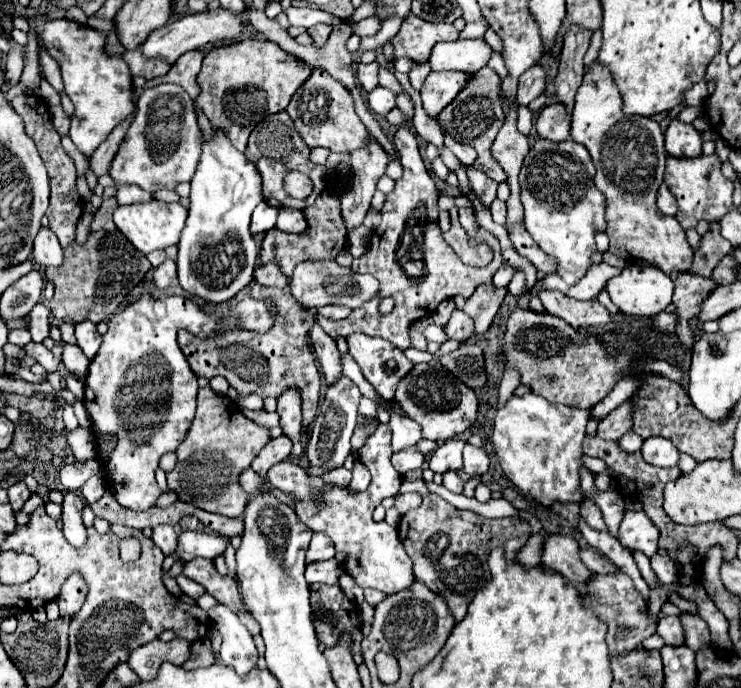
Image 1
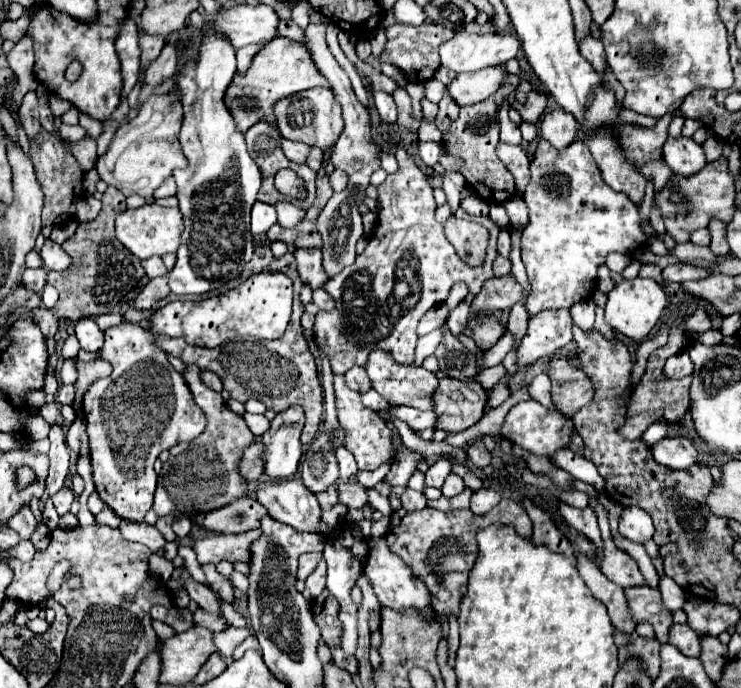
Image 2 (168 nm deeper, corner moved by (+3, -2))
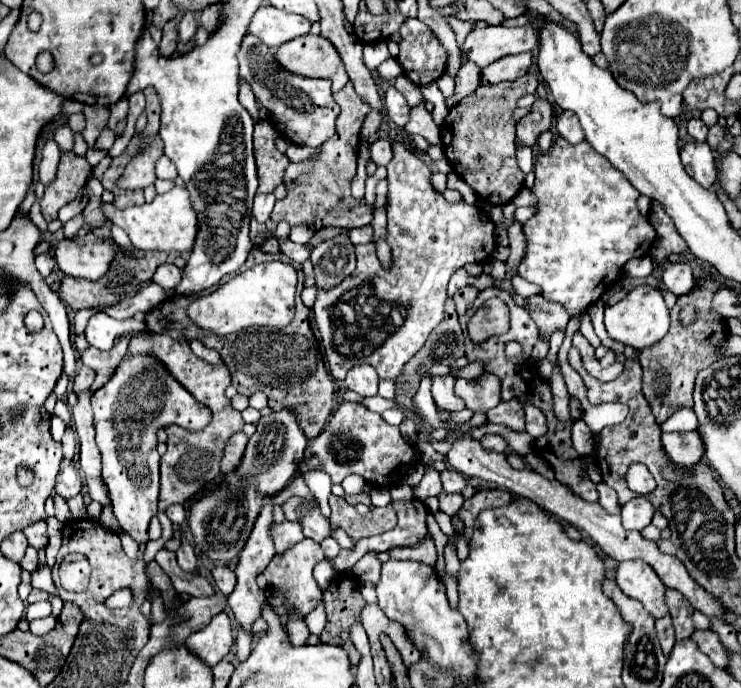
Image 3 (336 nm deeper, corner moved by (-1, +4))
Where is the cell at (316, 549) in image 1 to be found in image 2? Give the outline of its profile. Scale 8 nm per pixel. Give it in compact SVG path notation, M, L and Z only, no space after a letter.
M308 552L308 554L302 554L300 558L298 558L298 580L306 580L308 578L308 574L316 568L316 564L318 564L318 560L322 558L322 554L320 552Z

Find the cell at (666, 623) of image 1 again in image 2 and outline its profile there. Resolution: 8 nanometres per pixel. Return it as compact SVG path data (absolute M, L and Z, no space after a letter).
M674 624L670 630L670 644L686 656L700 656L700 636L688 624Z

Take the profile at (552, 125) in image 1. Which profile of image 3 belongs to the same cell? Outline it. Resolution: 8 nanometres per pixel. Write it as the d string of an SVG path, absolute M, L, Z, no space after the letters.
M562 112L556 118L556 130L562 138L566 138L570 144L578 144L584 140L584 132L576 120L576 116L572 112Z

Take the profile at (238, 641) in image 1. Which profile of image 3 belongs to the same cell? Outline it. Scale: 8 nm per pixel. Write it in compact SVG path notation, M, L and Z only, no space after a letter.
M182 542L182 546L178 548L176 556L178 556L178 566L184 572L198 574L198 558L196 558L196 554L194 554L194 550L192 550L192 546L188 542Z

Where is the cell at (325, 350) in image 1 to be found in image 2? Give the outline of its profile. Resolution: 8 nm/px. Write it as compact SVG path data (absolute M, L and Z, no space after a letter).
M334 376L334 388L336 388L336 408L338 408L338 420L344 428L344 446L354 454L354 460L358 464L358 470L376 470L378 466L386 464L392 458L392 430L388 430L386 422L370 408L366 408L360 402L360 394L352 392L344 384L344 376Z

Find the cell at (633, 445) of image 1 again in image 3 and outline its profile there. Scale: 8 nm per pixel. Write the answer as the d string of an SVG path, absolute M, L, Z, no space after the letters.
M680 408L676 410L666 422L660 424L662 432L684 432L684 430L696 430L698 426L698 420L696 420L696 414L694 410L690 408Z

